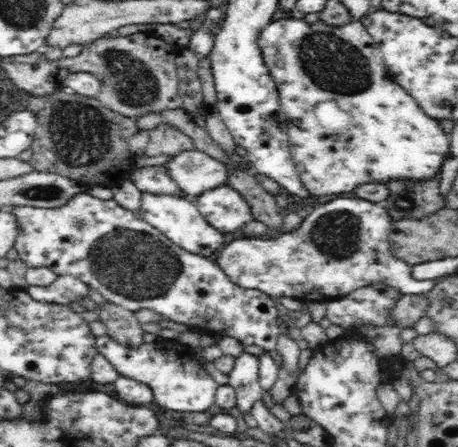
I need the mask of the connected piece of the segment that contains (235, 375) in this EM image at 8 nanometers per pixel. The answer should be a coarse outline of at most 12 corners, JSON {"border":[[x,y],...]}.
{"border":[[242,353],[227,373],[240,413],[251,413],[265,389],[258,357]]}

